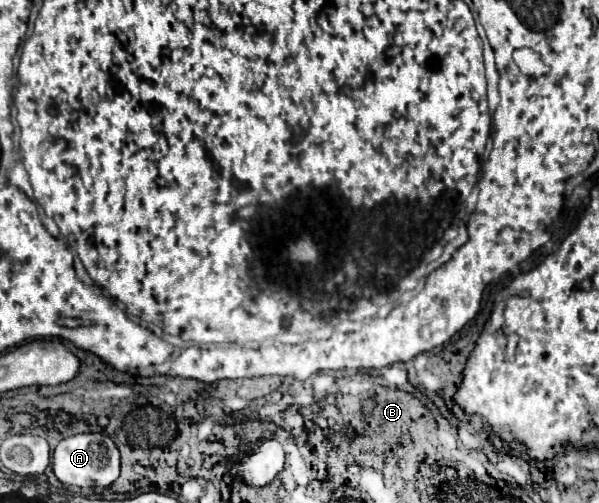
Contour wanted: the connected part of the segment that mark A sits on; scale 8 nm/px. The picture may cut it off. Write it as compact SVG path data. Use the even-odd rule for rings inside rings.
M82 433L62 439L52 453L52 469L60 483L76 487L108 487L120 475L121 458L114 441L102 433Z

